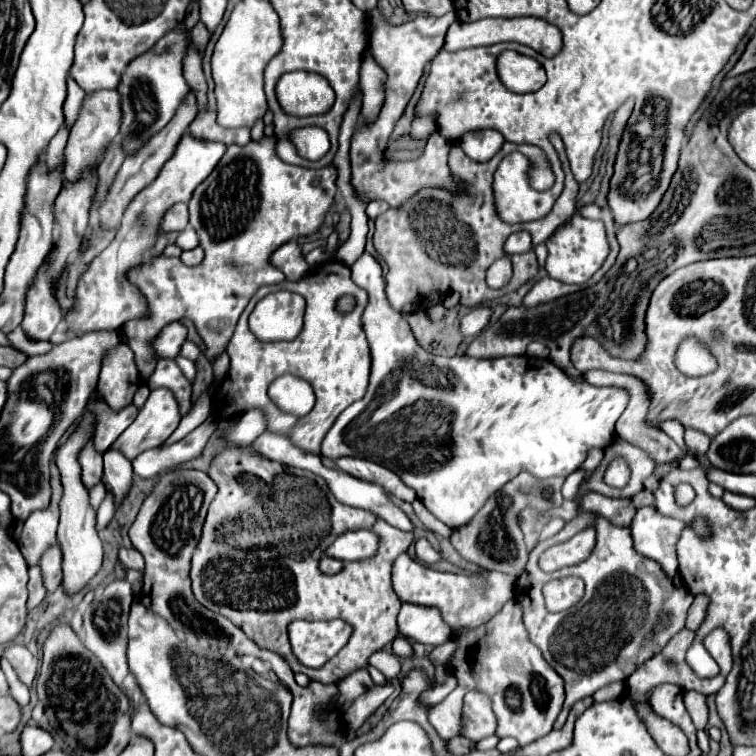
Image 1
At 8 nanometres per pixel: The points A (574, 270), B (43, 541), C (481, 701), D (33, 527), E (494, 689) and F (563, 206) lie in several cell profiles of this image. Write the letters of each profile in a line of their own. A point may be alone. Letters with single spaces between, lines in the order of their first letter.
A
B D
C
E
F

